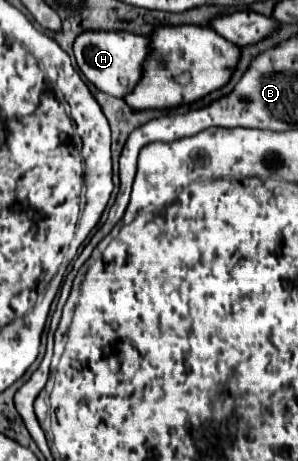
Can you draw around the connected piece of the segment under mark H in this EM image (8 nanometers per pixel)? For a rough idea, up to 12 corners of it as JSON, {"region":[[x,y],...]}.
{"region":[[83,32],[75,60],[101,92],[125,98],[143,76],[151,40]]}

